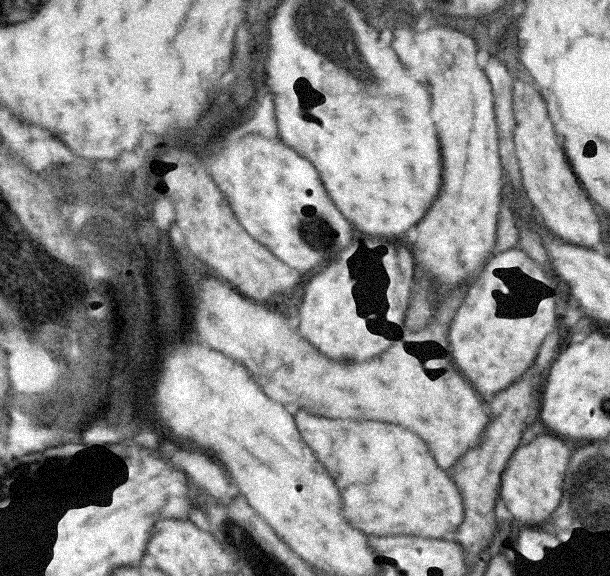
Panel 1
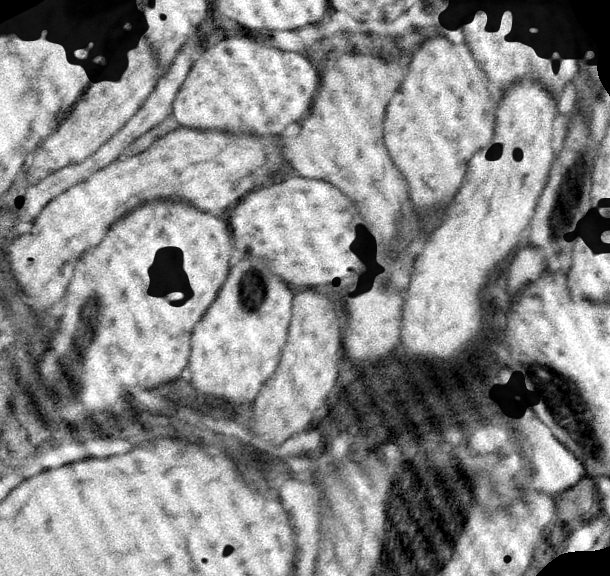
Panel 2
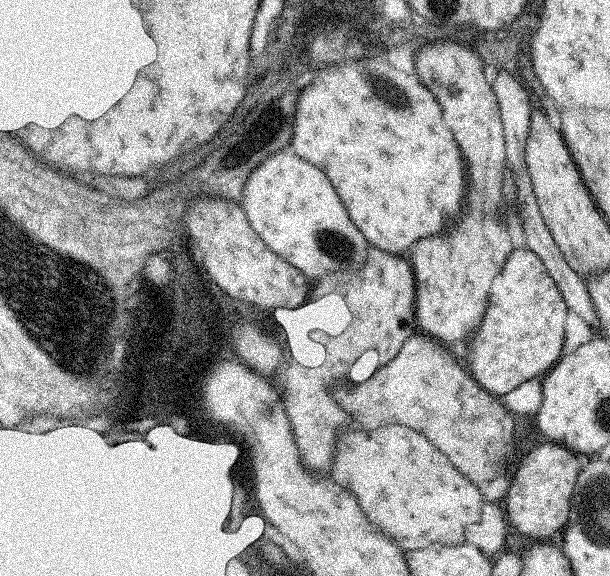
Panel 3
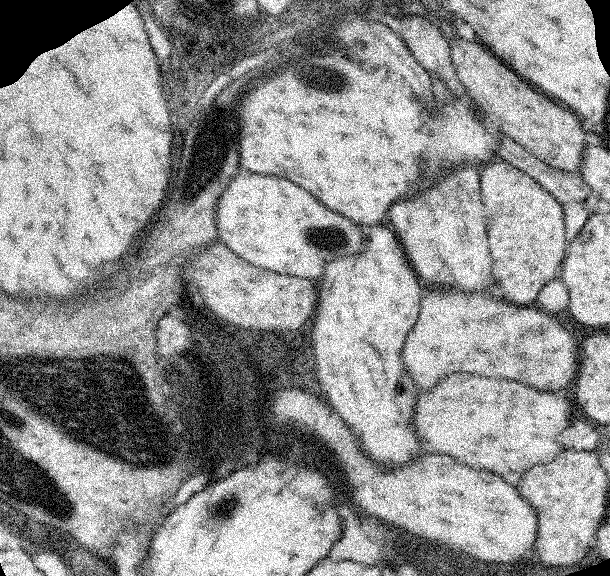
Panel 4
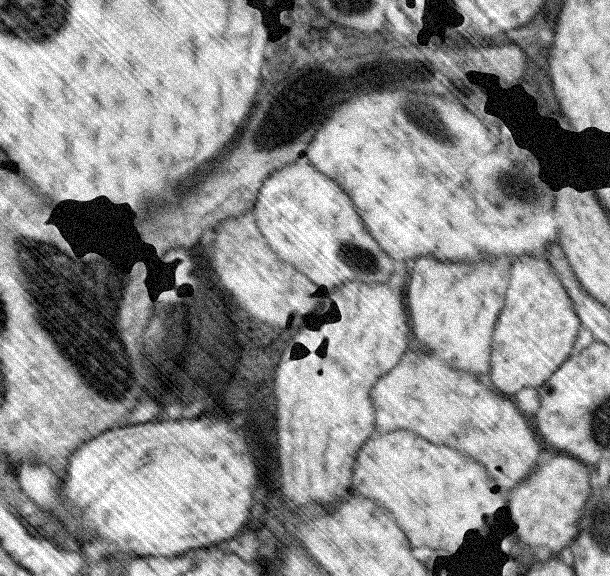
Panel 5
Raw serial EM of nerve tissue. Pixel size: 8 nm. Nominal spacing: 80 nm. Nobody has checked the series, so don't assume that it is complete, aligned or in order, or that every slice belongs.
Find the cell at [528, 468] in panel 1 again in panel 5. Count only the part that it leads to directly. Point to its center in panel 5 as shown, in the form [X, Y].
[547, 511]

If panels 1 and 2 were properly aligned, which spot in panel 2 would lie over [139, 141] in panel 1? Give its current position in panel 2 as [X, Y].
[248, 502]

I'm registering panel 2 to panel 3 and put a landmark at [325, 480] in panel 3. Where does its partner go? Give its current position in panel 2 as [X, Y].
[468, 184]

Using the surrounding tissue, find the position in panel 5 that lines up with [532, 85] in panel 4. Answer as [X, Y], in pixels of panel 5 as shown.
[596, 198]

